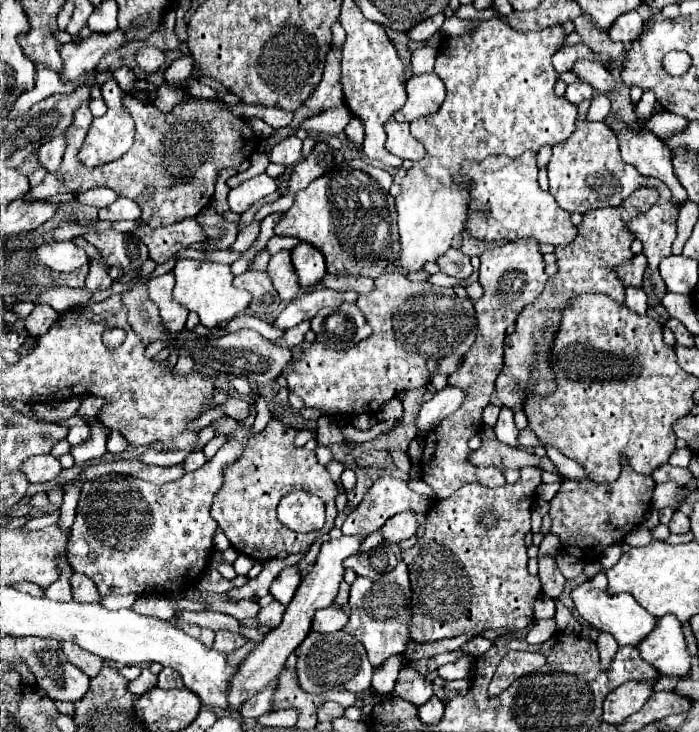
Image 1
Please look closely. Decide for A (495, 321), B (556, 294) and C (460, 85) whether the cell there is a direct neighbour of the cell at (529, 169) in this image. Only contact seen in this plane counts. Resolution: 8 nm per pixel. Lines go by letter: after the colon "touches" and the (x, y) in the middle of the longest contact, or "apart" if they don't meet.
A: touches (521, 239)
B: touches (571, 241)
C: touches (493, 154)

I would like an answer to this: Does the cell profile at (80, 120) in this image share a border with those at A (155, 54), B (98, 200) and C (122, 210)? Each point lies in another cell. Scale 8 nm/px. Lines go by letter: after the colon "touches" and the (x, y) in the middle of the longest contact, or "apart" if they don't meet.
A: apart
B: touches (99, 186)
C: touches (135, 202)

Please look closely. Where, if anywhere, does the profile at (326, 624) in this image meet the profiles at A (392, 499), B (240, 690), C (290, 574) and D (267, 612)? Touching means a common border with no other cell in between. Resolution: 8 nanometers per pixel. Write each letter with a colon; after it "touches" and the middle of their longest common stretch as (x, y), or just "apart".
A: apart
B: touches (315, 613)
C: apart
D: apart

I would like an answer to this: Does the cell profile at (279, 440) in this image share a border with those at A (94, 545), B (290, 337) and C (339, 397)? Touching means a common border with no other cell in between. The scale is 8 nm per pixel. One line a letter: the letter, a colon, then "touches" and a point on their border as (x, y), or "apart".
A: touches (223, 483)
B: apart
C: apart

